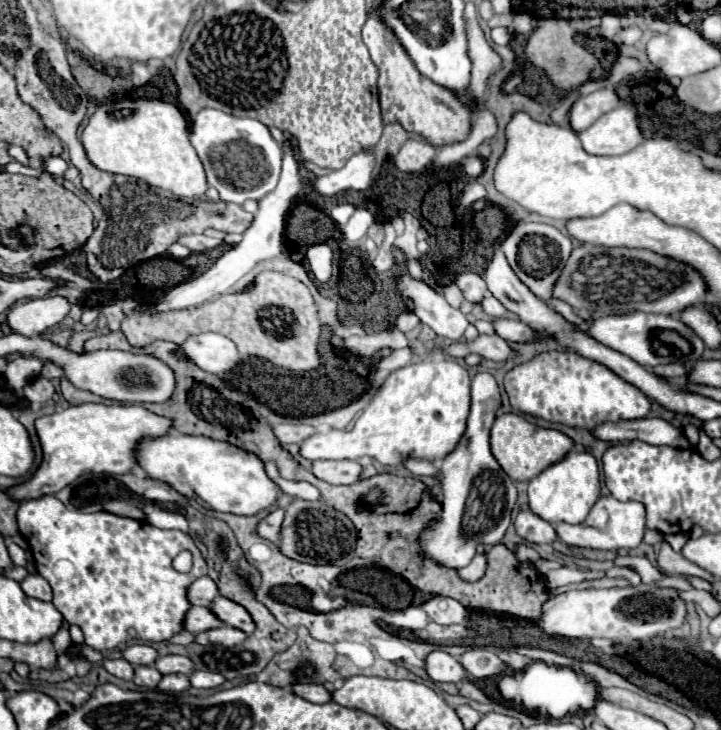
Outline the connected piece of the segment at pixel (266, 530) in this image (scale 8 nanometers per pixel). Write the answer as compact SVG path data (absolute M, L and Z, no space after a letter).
M274 509L268 513L268 517L264 517L258 525L258 533L260 537L268 539L268 541L274 541L278 543L280 541L280 525L282 525L282 519L284 519L284 509Z

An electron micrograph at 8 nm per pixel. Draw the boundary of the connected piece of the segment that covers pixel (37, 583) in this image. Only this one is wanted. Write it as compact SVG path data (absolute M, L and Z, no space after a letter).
M28 575L20 585L22 585L22 591L28 597L34 597L34 599L40 599L40 601L52 601L50 583L44 577L40 577L40 575Z

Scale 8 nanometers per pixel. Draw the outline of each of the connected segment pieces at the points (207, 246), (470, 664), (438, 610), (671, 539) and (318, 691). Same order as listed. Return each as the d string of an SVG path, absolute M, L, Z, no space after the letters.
M178 235L176 237L176 243L188 247L190 251L196 251L196 253L204 253L204 251L210 251L210 249L216 249L218 245L222 245L222 239L214 239L214 237L204 237L204 235Z
M472 649L460 657L460 663L474 679L498 679L508 673L508 665L488 649Z
M432 597L424 605L420 605L438 625L460 625L466 623L470 617L470 611L450 597Z
M675 533L675 534L664 535L664 539L666 539L666 541L670 544L670 546L672 546L674 551L681 552L682 547L689 539L689 534Z
M294 685L294 693L310 703L328 703L332 701L332 693L324 689L324 685Z

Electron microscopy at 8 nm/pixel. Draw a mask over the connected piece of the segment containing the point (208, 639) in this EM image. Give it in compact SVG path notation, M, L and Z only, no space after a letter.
M220 627L220 629L210 629L210 631L204 631L204 633L198 633L196 635L196 643L200 645L226 645L226 647L232 647L232 645L240 645L248 639L248 633L236 629L236 627Z

